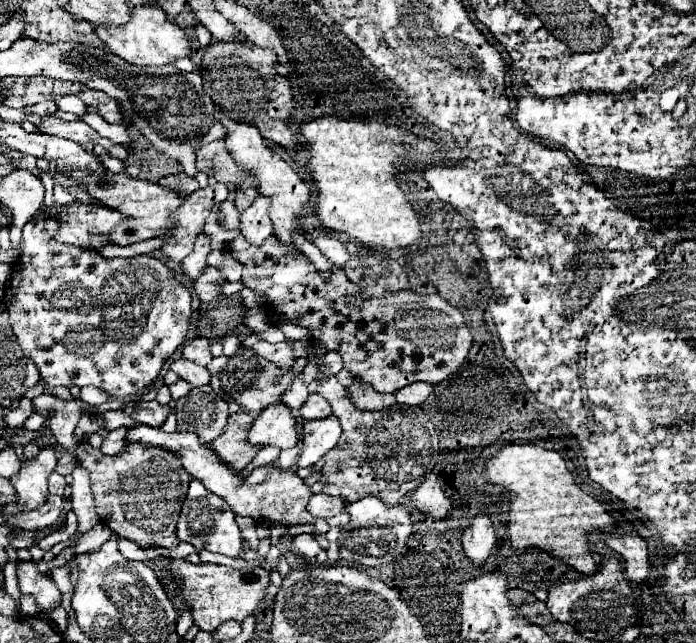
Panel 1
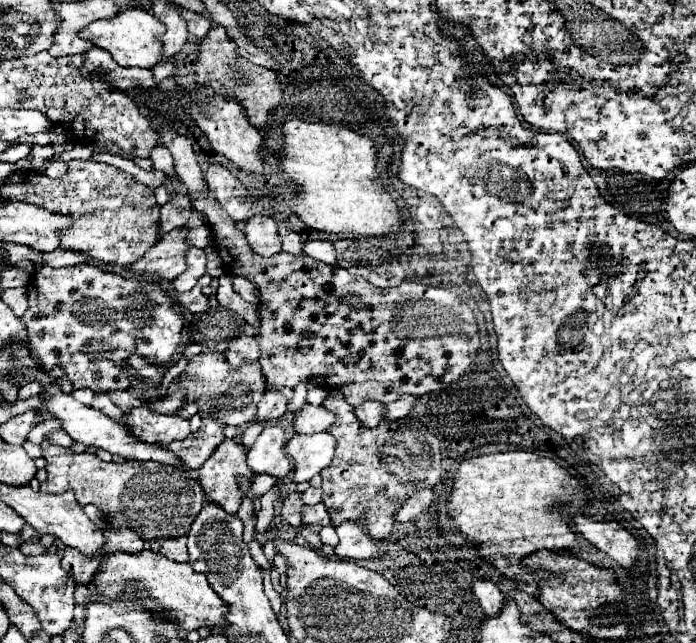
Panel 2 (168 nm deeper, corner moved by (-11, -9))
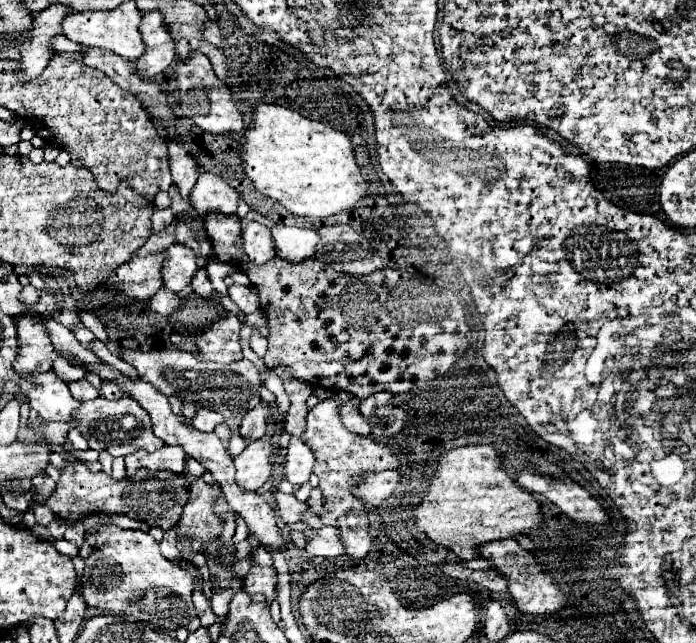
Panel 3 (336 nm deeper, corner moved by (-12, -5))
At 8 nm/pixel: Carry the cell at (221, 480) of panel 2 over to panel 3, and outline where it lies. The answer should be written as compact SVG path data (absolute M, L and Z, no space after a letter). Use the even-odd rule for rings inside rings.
M198 477L190 487L190 501L184 507L184 513L180 517L180 523L176 525L178 537L192 537L194 551L202 551L202 545L218 537L224 529L224 519L214 511L216 499L220 495L218 483L206 483L202 477Z

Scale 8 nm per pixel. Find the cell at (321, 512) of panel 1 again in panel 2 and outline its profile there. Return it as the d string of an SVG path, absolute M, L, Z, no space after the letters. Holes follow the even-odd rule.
M317 503L317 505L303 505L301 507L301 521L305 525L331 525L329 523L329 513L325 509L323 503Z

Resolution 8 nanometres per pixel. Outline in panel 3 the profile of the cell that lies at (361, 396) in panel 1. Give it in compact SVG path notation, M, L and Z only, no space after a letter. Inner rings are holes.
M352 397L350 401L346 401L342 407L340 407L340 415L342 415L342 423L346 423L346 427L350 431L356 431L358 435L370 435L370 425L368 421L362 417L360 409L358 409L360 401L356 397Z

